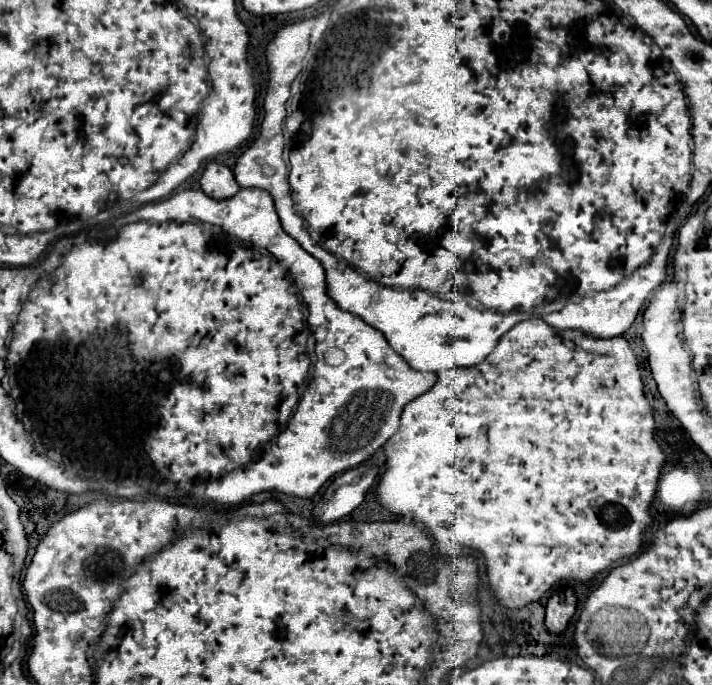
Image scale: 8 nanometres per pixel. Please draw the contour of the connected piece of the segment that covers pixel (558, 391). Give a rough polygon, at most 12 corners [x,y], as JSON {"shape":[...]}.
{"shape":[[628,342],[436,372],[376,500],[520,610],[642,550]]}

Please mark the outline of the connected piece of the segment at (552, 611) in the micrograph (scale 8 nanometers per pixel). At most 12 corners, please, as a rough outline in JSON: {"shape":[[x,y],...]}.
{"shape":[[572,590],[554,592],[546,604],[546,628],[562,634],[576,612]]}

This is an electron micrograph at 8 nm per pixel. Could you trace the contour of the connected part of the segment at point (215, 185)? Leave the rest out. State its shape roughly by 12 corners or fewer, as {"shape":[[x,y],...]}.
{"shape":[[208,162],[200,186],[218,200],[240,190],[232,170]]}

